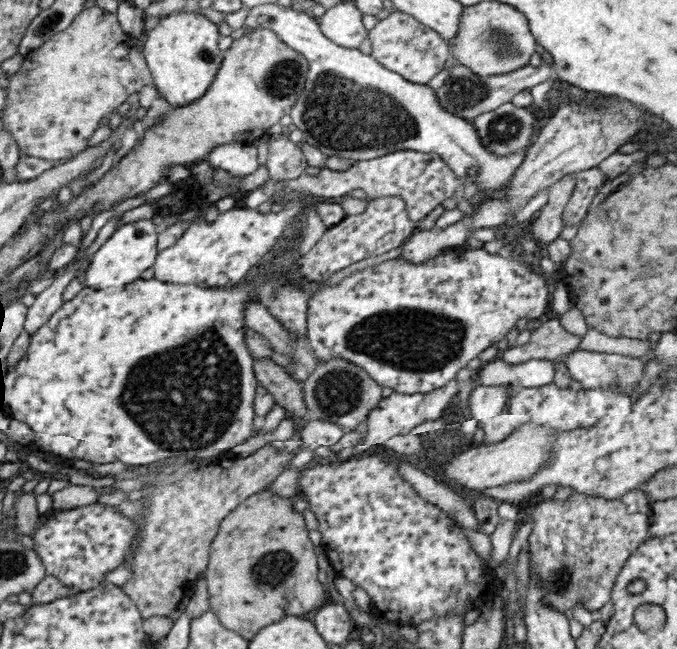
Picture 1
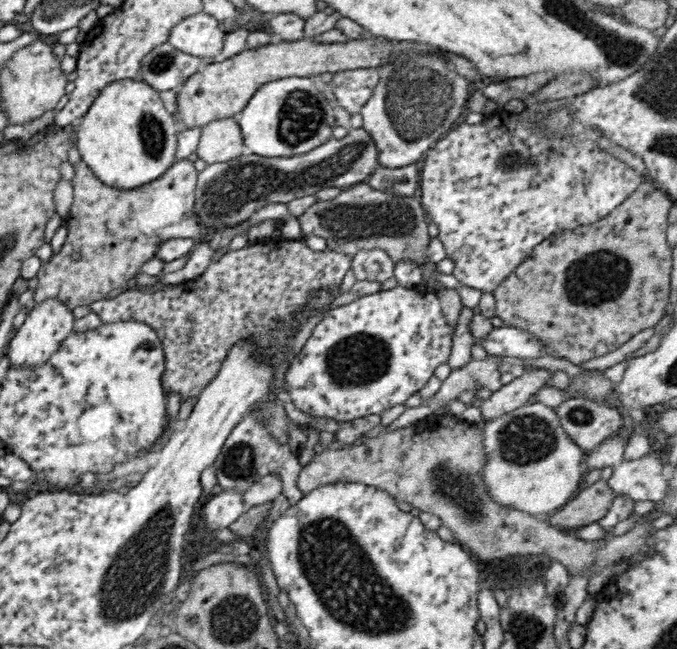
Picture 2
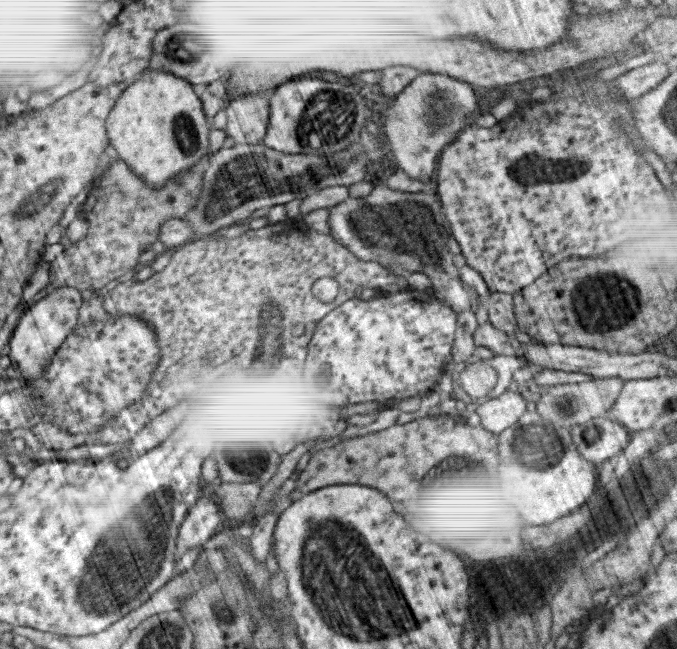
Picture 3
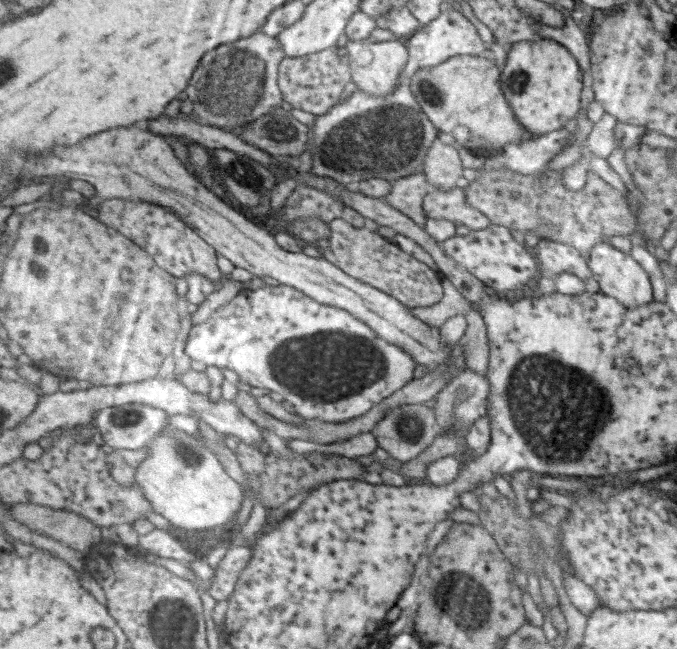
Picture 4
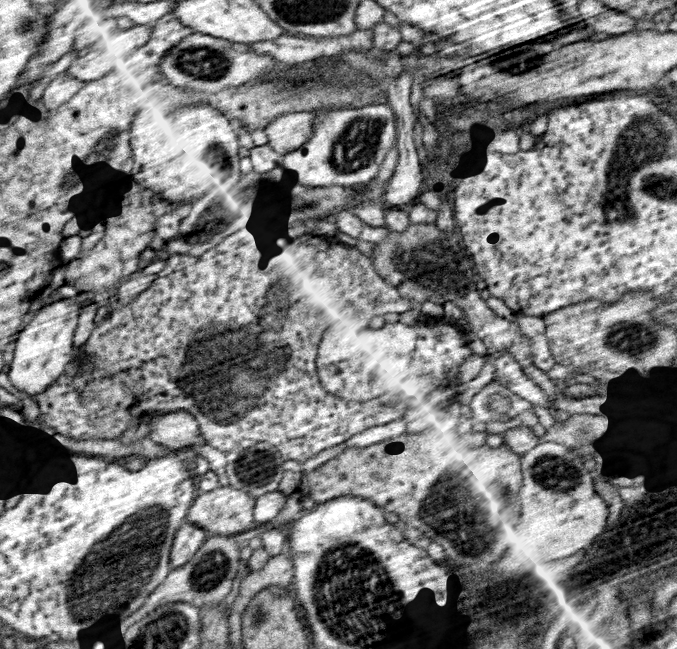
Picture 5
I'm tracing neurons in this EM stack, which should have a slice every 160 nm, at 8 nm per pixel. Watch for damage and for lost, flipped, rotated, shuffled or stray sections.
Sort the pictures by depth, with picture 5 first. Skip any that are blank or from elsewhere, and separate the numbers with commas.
5, 3, 2, 4, 1

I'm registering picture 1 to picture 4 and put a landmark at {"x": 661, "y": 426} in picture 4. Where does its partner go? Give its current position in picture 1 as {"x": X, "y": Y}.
{"x": 91, "y": 417}

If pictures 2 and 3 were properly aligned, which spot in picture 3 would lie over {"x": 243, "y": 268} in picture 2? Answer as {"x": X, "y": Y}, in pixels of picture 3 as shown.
{"x": 255, "y": 256}

